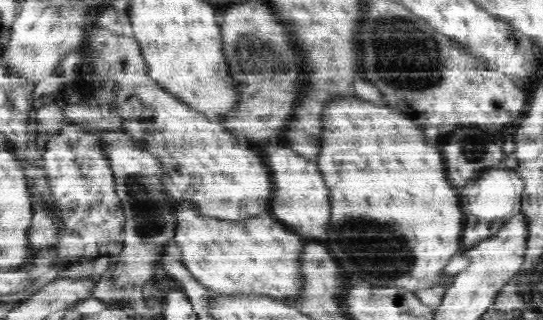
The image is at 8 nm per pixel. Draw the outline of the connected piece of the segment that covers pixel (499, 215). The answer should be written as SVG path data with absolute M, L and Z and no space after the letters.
M491 169L487 171L477 183L471 183L467 187L461 187L461 207L465 209L465 233L463 233L463 245L473 247L479 241L493 237L503 223L519 213L519 199L521 199L523 183L521 179L505 169Z

